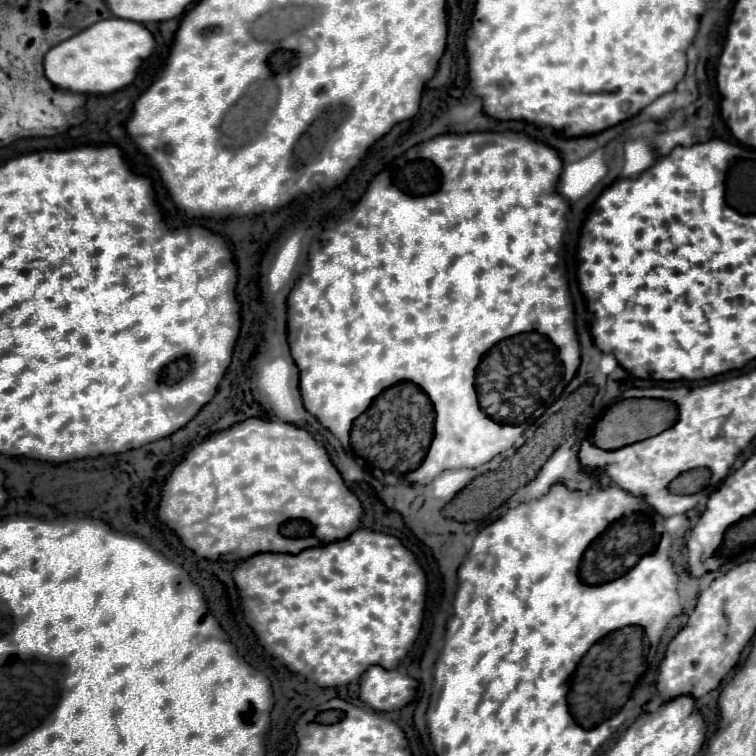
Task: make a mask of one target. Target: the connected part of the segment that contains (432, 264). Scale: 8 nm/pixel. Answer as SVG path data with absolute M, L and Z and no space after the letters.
M504 131L504 133L444 133L434 139L428 139L404 153L404 157L394 163L392 167L378 173L364 197L355 204L352 216L342 221L336 229L322 235L318 243L310 249L310 273L302 277L302 281L292 289L288 297L288 343L292 357L300 369L300 391L304 407L326 427L330 429L344 448L350 448L350 427L352 421L362 415L374 397L378 397L384 389L400 383L400 381L412 381L420 385L428 397L434 403L436 409L436 423L434 423L434 439L428 449L426 459L422 465L406 475L410 483L428 485L434 477L438 477L446 469L462 469L462 467L480 467L488 461L492 461L496 455L500 455L506 449L512 449L516 439L524 433L528 427L522 425L508 425L508 423L496 423L490 419L478 405L478 395L474 387L474 375L476 367L482 359L482 355L496 345L498 341L512 337L516 333L524 331L538 331L550 337L550 341L560 349L560 359L566 367L566 375L570 375L570 381L574 378L580 366L580 343L578 333L574 325L574 309L568 295L568 281L562 273L558 273L548 257L548 253L558 253L562 245L562 235L566 229L566 213L570 209L570 203L558 193L556 185L562 173L562 159L556 149L528 137L526 133L518 131Z

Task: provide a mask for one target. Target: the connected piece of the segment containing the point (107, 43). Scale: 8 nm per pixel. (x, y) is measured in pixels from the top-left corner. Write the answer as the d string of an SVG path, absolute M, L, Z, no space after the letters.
M110 17L52 47L44 57L44 71L56 87L66 91L86 95L112 93L134 81L142 61L148 59L154 49L156 39L142 23Z

